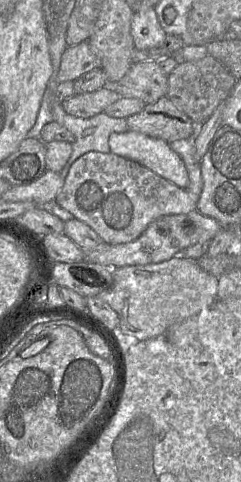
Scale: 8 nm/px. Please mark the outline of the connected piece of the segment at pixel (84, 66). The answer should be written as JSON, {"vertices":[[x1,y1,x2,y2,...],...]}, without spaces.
{"vertices":[[88,41,68,46,62,55,56,83,75,81,83,74,101,68,101,60,93,52]]}

